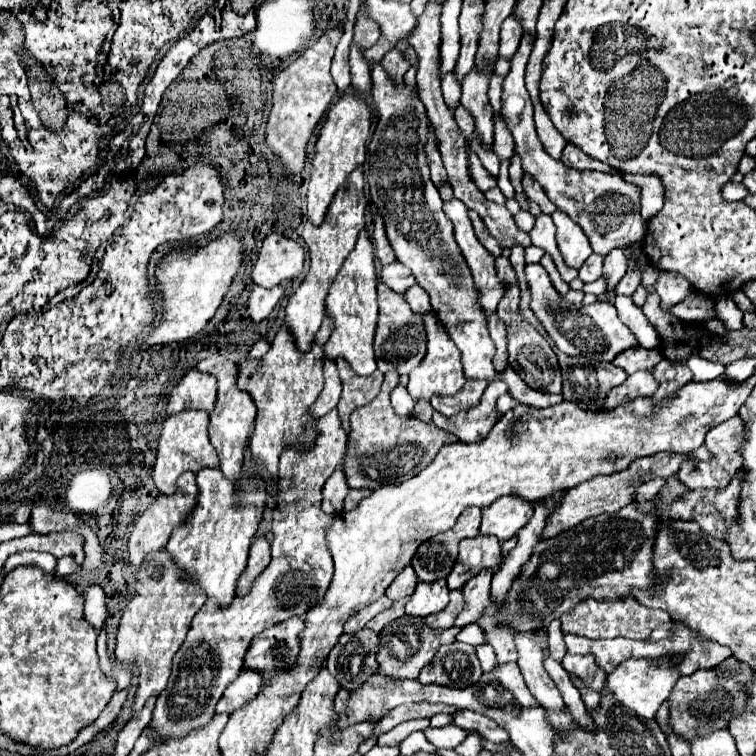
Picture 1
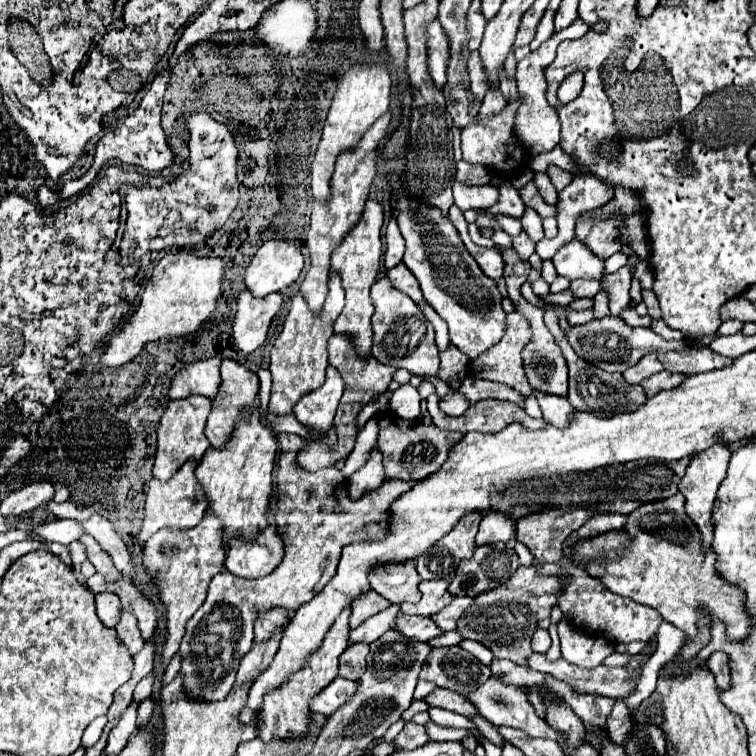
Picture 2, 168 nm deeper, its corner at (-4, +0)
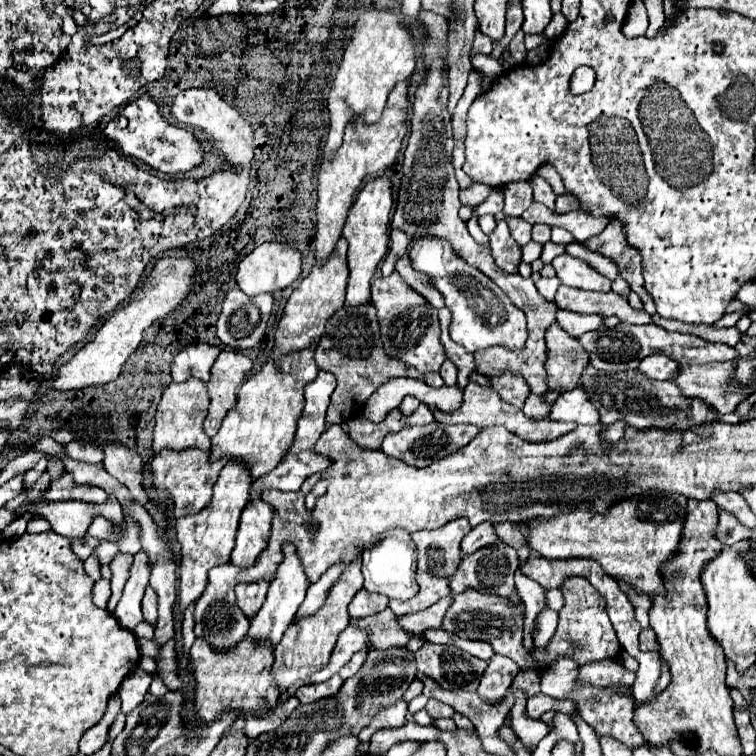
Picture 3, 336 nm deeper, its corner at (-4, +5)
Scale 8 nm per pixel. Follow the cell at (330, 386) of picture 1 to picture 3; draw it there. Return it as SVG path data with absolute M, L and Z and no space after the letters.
M319 371L317 379L307 383L305 385L305 407L303 407L303 413L297 421L297 431L295 431L295 439L293 439L293 445L291 449L287 451L285 459L281 461L281 465L277 465L271 473L259 477L259 481L253 483L251 491L253 493L261 493L265 489L279 489L279 491L299 491L303 481L313 475L313 473L323 473L329 465L331 465L331 459L325 457L325 455L319 455L315 451L315 441L319 439L319 435L325 431L325 411L329 407L329 397L331 393L335 391L335 377L331 377L331 373L327 371Z

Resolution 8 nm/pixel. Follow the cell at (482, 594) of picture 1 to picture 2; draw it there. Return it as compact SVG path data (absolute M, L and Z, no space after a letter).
M463 596L463 598L453 598L453 602L451 602L445 610L441 610L439 614L433 614L431 618L437 622L437 626L439 626L443 632L455 630L457 620L459 620L459 618L463 616L463 612L471 606L471 602L475 602L475 598L467 598L467 596Z

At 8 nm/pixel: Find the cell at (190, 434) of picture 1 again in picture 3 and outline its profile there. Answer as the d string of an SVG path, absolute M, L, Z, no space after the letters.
M191 377L191 381L183 381L183 383L171 381L169 387L163 391L163 397L157 405L153 451L155 453L159 453L161 449L181 451L181 449L189 449L189 447L209 451L211 439L203 433L203 419L207 415L207 407L209 407L209 395L207 395L207 387L203 381L195 381L193 377Z

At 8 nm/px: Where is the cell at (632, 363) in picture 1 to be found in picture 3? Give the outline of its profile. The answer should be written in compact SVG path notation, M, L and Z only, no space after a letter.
M661 353L645 357L639 365L641 373L647 373L647 377L659 379L659 381L667 381L667 379L675 377L675 373L679 373L679 369L681 369L681 365L677 361L671 361L669 357L665 357Z

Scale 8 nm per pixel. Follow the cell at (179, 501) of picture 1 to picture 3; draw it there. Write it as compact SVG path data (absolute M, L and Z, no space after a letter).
M163 449L163 453L155 455L151 463L151 471L155 475L155 489L157 493L171 495L171 501L175 505L173 509L175 517L195 515L211 501L213 485L227 461L211 461L209 457L211 457L209 451L199 451L199 449L183 449L179 453L171 453L171 449Z

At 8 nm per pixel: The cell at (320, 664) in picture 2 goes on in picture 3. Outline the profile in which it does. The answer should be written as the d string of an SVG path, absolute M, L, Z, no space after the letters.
M359 557L347 565L347 569L341 573L339 581L331 587L331 593L327 593L327 601L319 613L313 613L311 617L303 617L303 621L295 621L279 645L275 645L275 663L271 675L279 683L279 691L285 691L289 685L293 685L297 679L305 679L313 675L315 671L323 669L331 657L331 649L335 647L335 641L339 633L349 625L349 613L347 607L355 593L363 587L363 573L359 569Z

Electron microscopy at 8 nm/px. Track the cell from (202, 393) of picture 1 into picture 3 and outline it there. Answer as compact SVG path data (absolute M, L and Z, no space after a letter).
M191 343L183 347L171 363L173 381L181 383L181 381L187 381L189 377L209 381L211 365L215 363L219 353L221 353L219 347L207 345L207 343Z

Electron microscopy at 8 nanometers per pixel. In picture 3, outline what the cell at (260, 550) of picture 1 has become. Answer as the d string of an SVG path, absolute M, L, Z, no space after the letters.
M261 499L251 501L243 509L235 549L231 553L233 565L237 567L255 565L259 553L267 547L267 537L271 533L271 519L273 519L273 507Z

